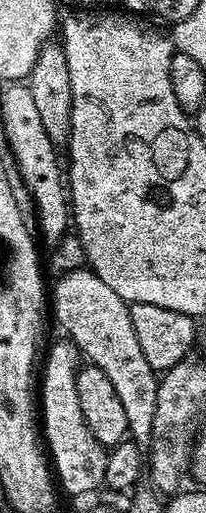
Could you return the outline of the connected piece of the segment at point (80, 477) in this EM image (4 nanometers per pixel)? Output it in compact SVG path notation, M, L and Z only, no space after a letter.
M69 340L61 341L47 352L46 371L42 374L40 418L44 423L44 442L61 489L63 486L70 494L90 494L105 483L107 451L88 432L88 424L84 424L80 412L80 396L76 396L76 376L80 369L78 348Z

